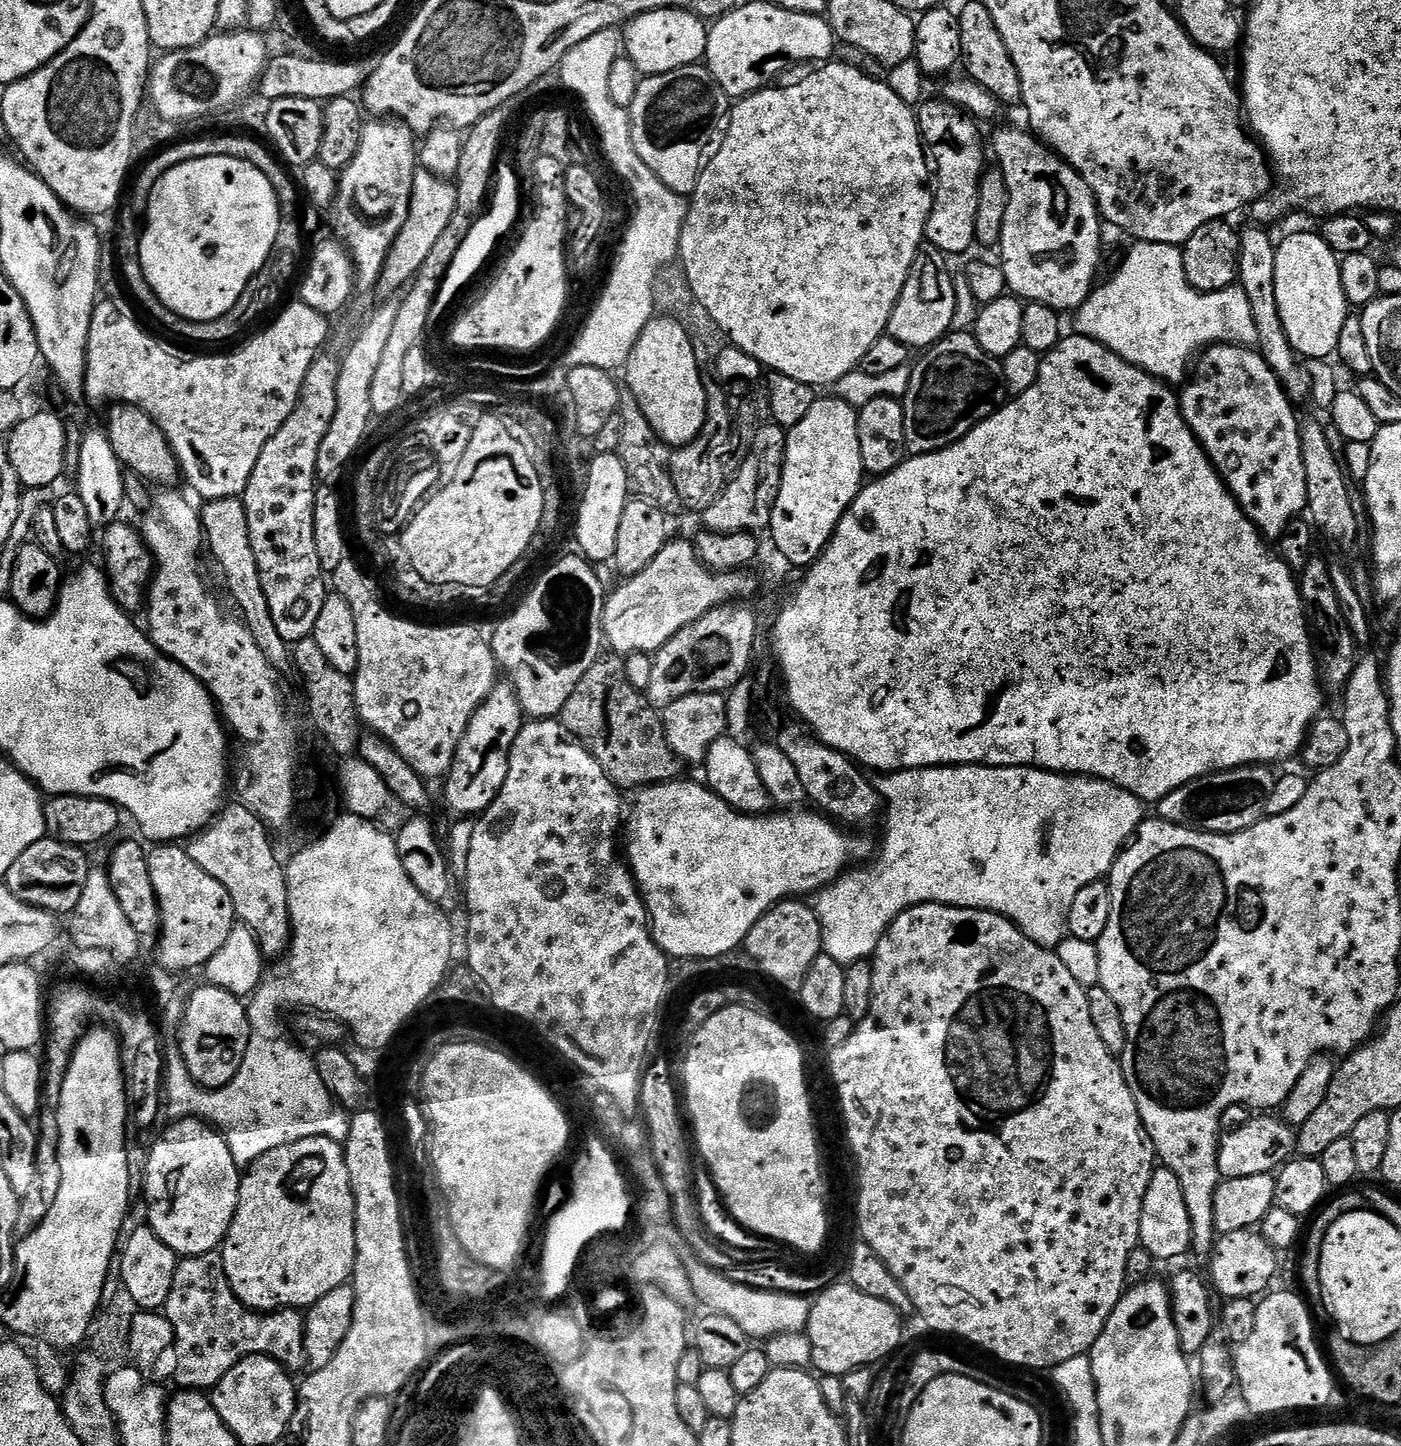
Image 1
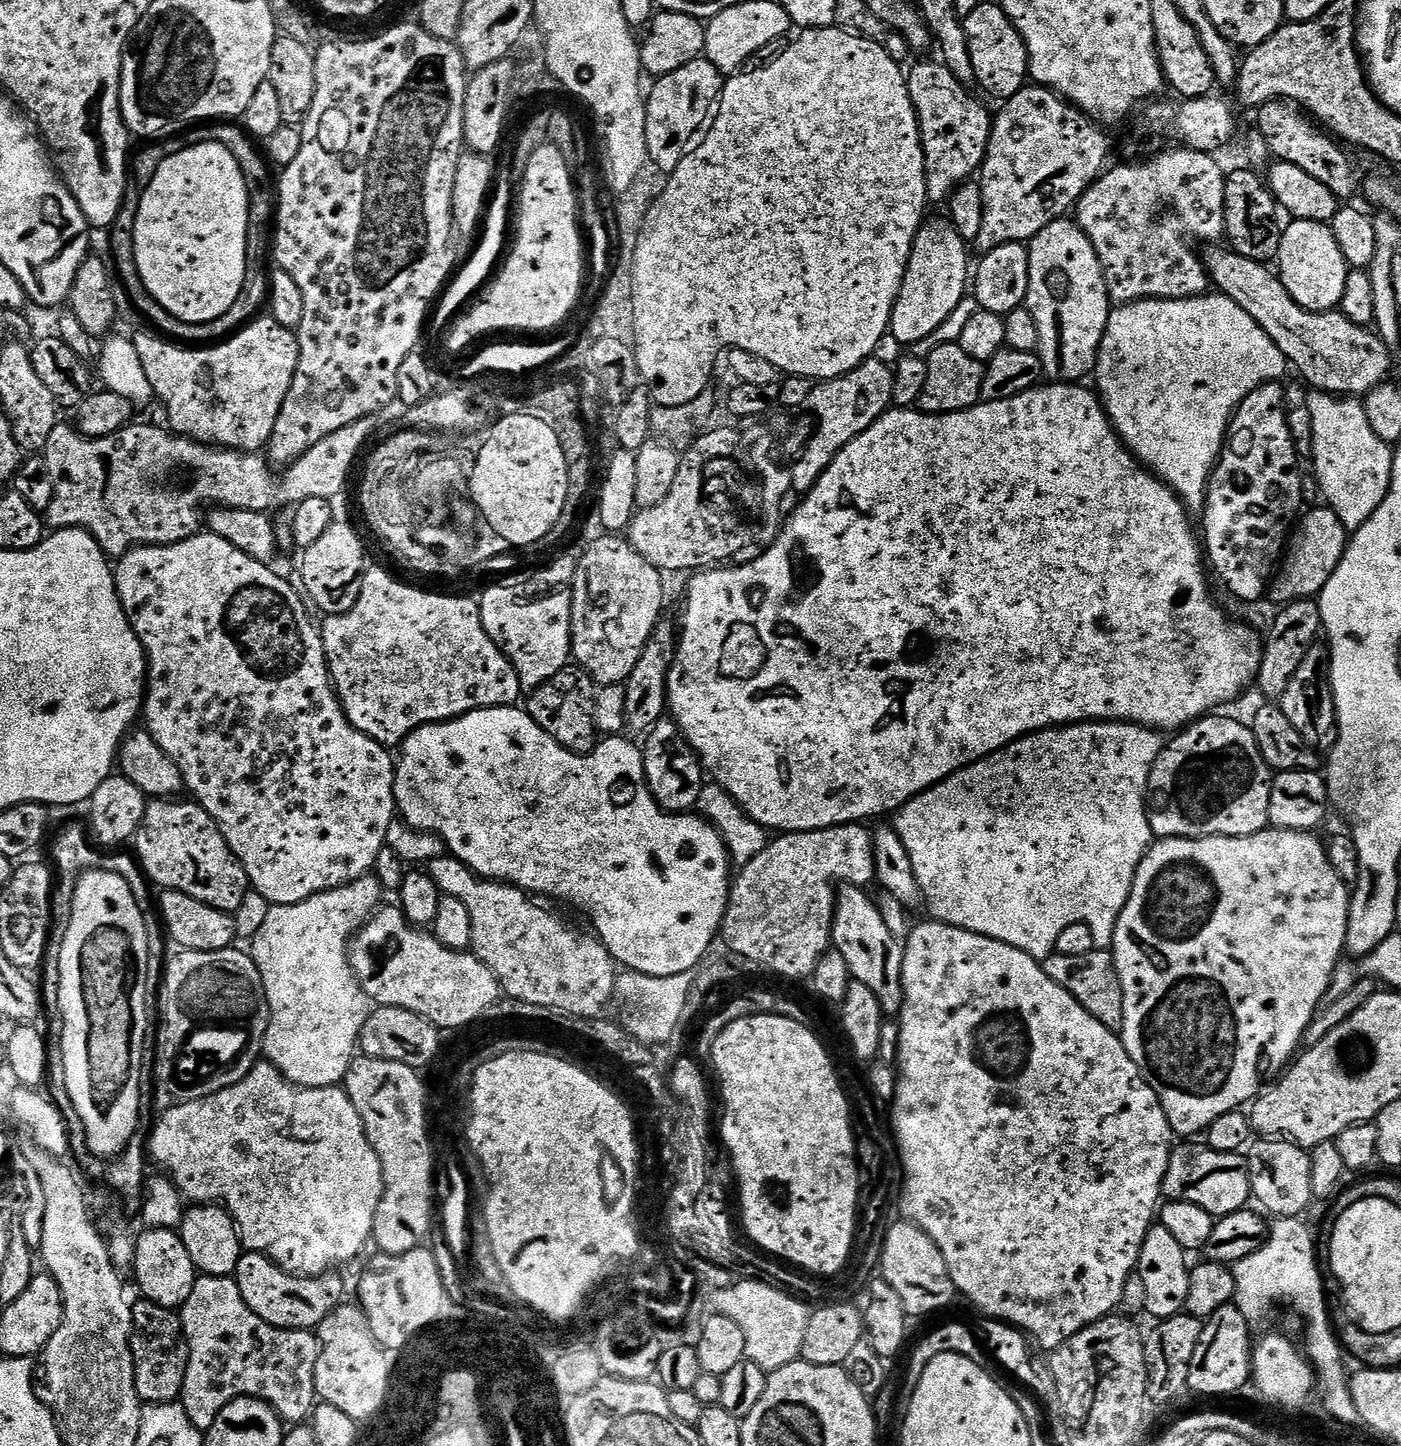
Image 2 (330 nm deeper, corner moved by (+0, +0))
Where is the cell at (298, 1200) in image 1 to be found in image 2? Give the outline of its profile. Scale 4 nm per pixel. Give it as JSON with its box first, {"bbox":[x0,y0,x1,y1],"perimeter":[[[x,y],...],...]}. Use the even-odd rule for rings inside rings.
{"bbox":[234,1251,344,1330],"perimeter":[[[245,1251],[234,1273],[242,1298],[258,1318],[279,1328],[316,1330],[324,1319],[339,1308],[344,1296],[344,1280],[340,1274],[301,1276],[285,1272],[279,1264],[259,1252]],[[344,1296],[344,1297],[343,1297]]]}

